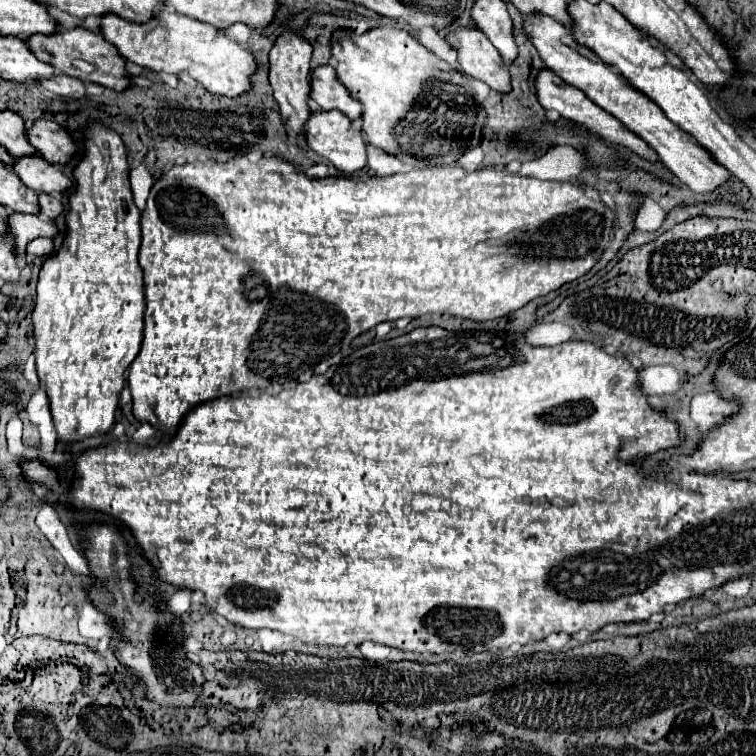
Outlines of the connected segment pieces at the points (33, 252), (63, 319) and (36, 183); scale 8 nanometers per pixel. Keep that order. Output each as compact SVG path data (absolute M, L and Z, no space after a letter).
M37 237L27 245L27 255L31 257L43 257L53 251L53 241L49 237Z
M89 121L87 129L83 133L85 137L85 153L79 159L79 165L73 171L75 177L75 187L69 195L69 211L65 215L65 237L61 247L51 253L45 263L41 265L39 271L39 283L37 283L37 303L33 309L33 325L35 325L35 355L37 355L37 375L39 381L43 383L49 405L51 405L51 415L55 421L57 429L57 439L59 441L83 441L95 433L105 433L113 423L115 423L115 411L119 403L119 393L123 389L123 373L131 365L131 361L137 357L141 341L143 341L143 313L145 313L145 291L143 291L143 269L137 263L137 253L139 253L139 243L141 243L141 211L137 209L133 201L133 191L129 183L129 163L127 163L127 149L121 141L121 137L103 125L101 121Z
M39 155L19 157L13 163L13 171L17 177L37 193L51 193L51 191L65 191L71 185L71 179L63 175L57 165L47 163Z

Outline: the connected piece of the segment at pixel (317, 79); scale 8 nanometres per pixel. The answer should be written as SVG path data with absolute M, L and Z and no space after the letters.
M321 65L317 67L313 73L311 73L311 93L309 97L321 105L321 109L339 109L343 111L349 119L357 119L361 117L361 105L357 105L357 101L353 101L347 93L345 93L345 87L337 81L337 75L333 73L333 67L331 65Z

